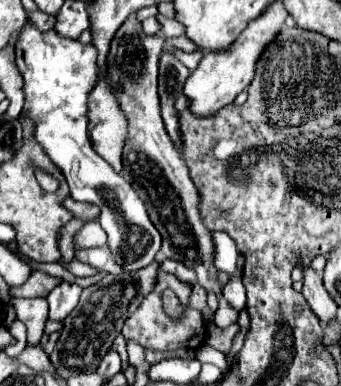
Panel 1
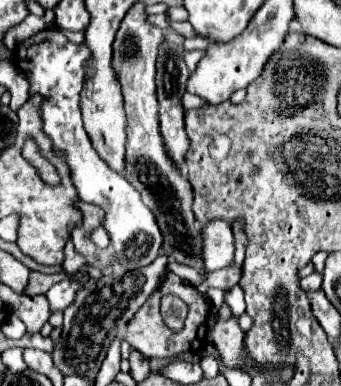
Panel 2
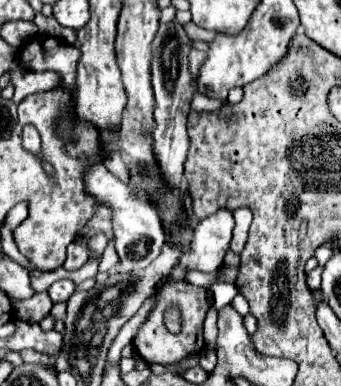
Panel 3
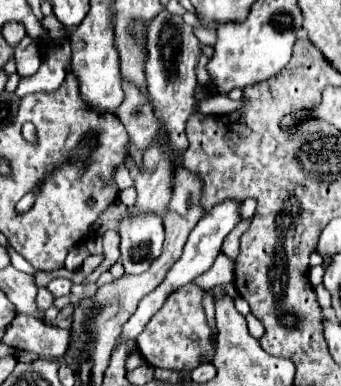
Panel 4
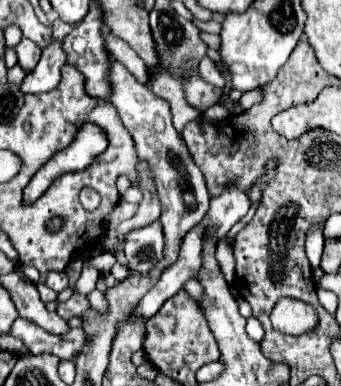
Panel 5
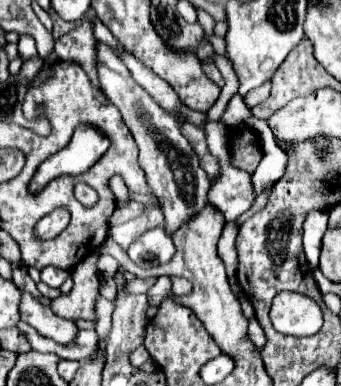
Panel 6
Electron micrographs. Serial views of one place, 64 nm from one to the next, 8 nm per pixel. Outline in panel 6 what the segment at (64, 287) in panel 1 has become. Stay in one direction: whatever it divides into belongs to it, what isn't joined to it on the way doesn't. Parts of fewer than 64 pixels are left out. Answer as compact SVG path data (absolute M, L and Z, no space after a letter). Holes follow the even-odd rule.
M46 266L42 270L42 282L46 282L52 288L60 288L62 282L66 280L66 276L68 276L68 272L64 272L60 268L54 268L54 266Z

